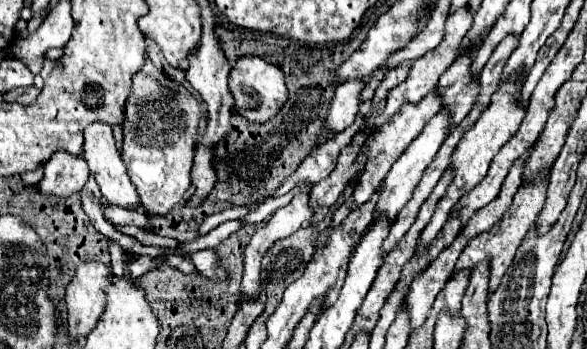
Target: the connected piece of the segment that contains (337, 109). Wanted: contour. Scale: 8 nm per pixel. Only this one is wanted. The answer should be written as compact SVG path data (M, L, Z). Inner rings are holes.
M351 79L345 81L341 85L337 85L335 95L331 99L327 117L323 121L323 129L317 137L317 143L325 143L331 135L343 131L345 127L349 127L359 111L359 91L363 89L365 79Z

